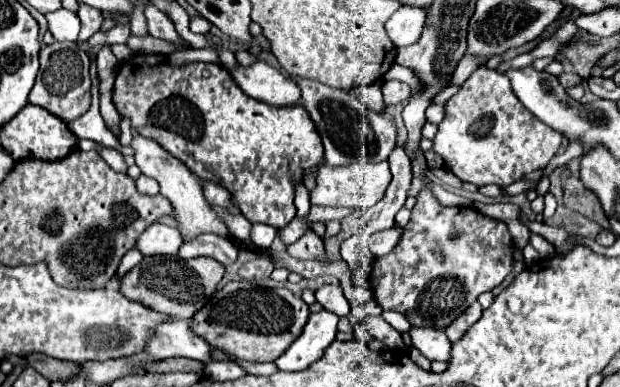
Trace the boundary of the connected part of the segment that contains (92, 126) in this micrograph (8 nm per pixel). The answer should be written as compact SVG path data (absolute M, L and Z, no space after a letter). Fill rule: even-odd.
M95 60L90 61L90 78L91 85L91 106L90 111L82 117L82 119L76 119L72 121L68 127L74 131L74 135L78 139L92 139L92 141L98 141L106 147L112 147L120 151L123 156L134 155L134 151L130 146L121 146L118 143L118 139L106 129L104 125L104 119L100 115L100 93L99 93L99 81L97 78L97 67Z

